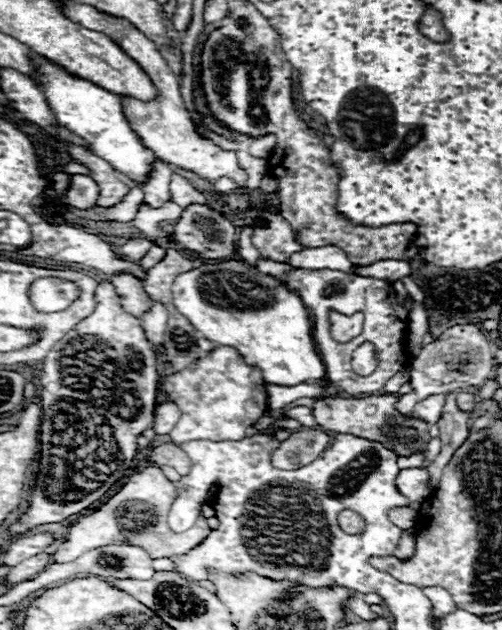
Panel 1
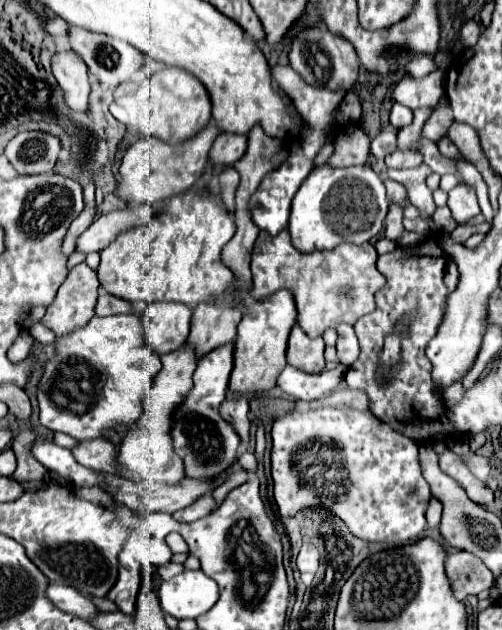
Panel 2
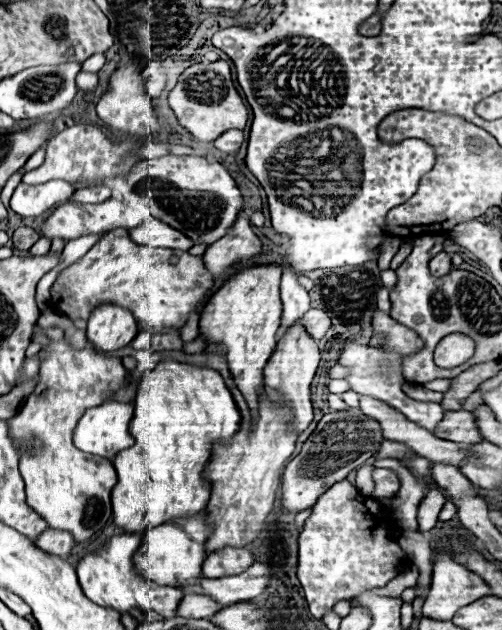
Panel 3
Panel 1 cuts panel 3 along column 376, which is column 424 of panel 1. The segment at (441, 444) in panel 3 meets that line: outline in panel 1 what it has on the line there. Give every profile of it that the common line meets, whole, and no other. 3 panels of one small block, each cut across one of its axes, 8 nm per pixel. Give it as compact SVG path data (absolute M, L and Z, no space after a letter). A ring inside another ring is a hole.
M444 394L428 396L428 400L422 400L420 404L416 404L416 416L432 426L440 420L442 408L444 408Z

